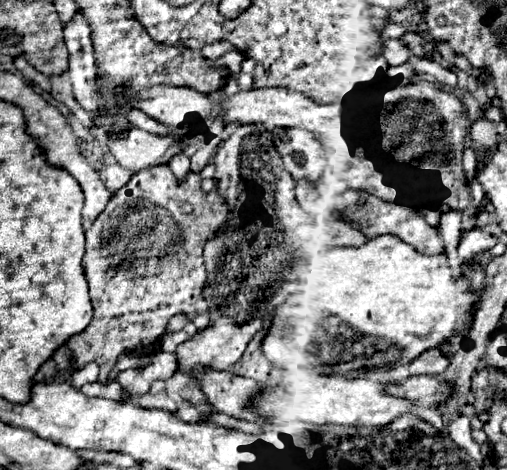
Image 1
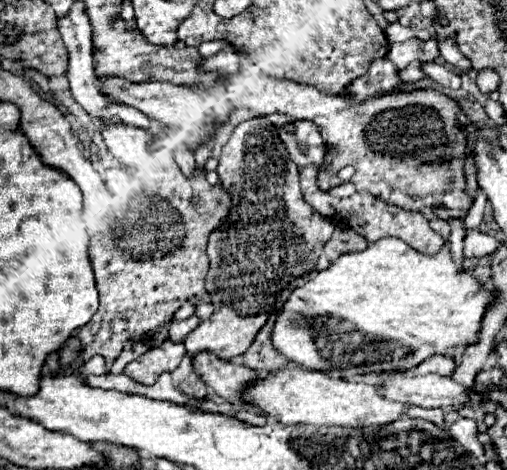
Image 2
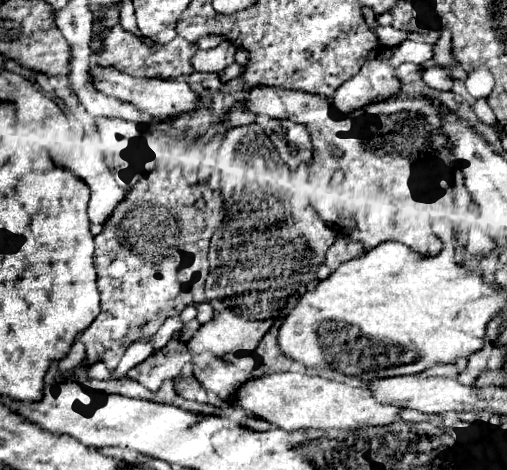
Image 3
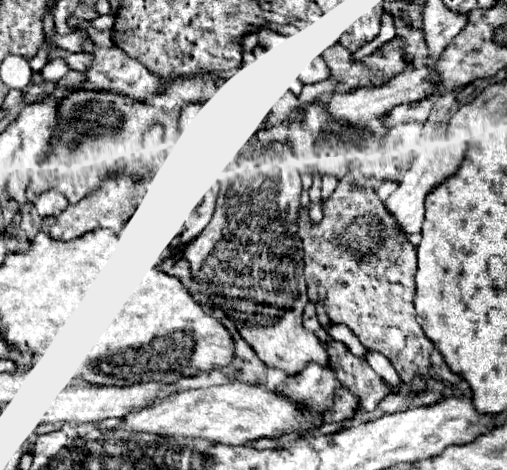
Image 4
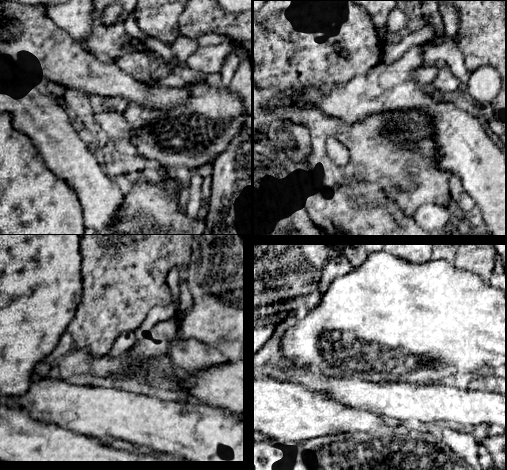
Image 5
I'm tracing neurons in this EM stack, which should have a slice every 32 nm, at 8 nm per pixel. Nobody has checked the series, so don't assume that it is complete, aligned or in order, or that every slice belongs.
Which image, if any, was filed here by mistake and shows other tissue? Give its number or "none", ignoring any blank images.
none

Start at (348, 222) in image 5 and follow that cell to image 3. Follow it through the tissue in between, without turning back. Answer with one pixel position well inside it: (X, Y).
(366, 215)

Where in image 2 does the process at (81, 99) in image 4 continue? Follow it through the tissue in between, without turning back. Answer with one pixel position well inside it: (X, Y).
(409, 147)

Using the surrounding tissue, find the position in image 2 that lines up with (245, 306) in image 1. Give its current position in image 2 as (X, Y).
(250, 297)

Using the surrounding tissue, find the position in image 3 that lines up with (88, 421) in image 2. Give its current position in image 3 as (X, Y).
(89, 425)

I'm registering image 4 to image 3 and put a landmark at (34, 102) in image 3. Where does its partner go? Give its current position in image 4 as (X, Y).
(480, 108)

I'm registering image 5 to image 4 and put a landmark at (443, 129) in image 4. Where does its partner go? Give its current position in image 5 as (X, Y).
(74, 119)

